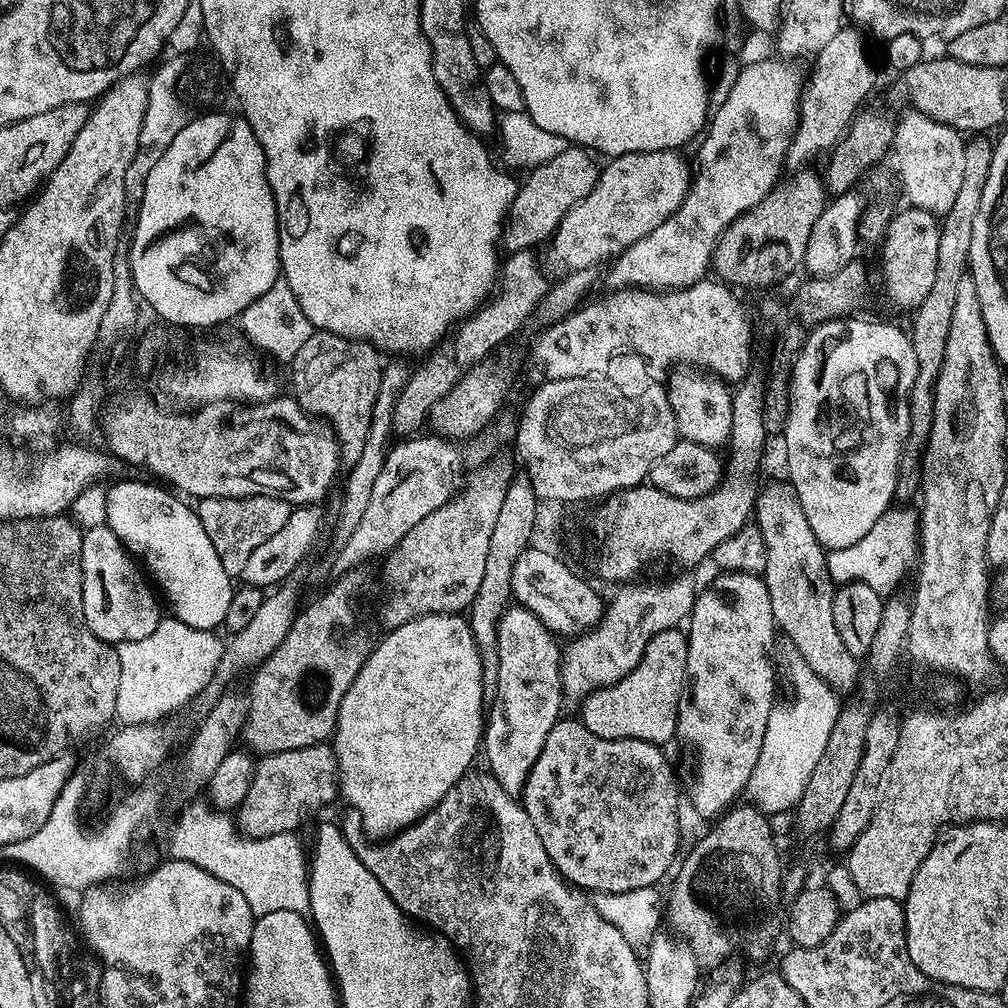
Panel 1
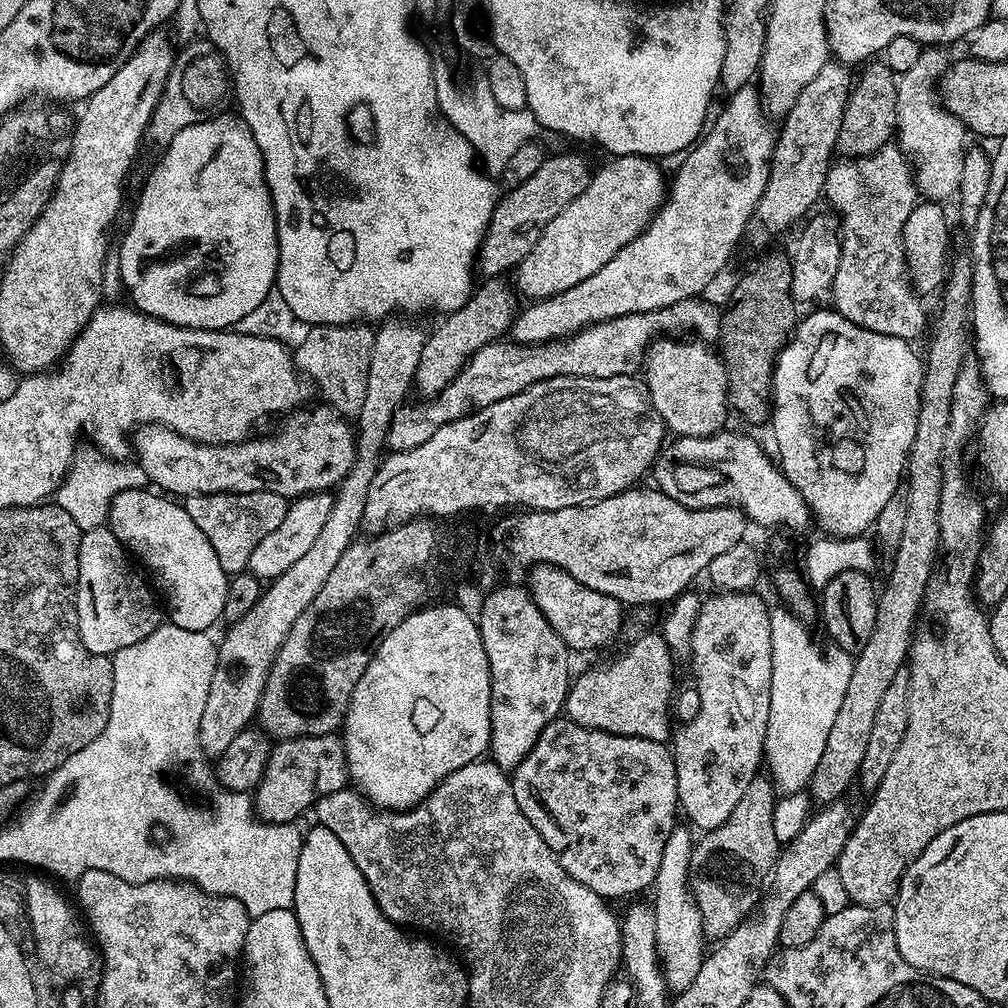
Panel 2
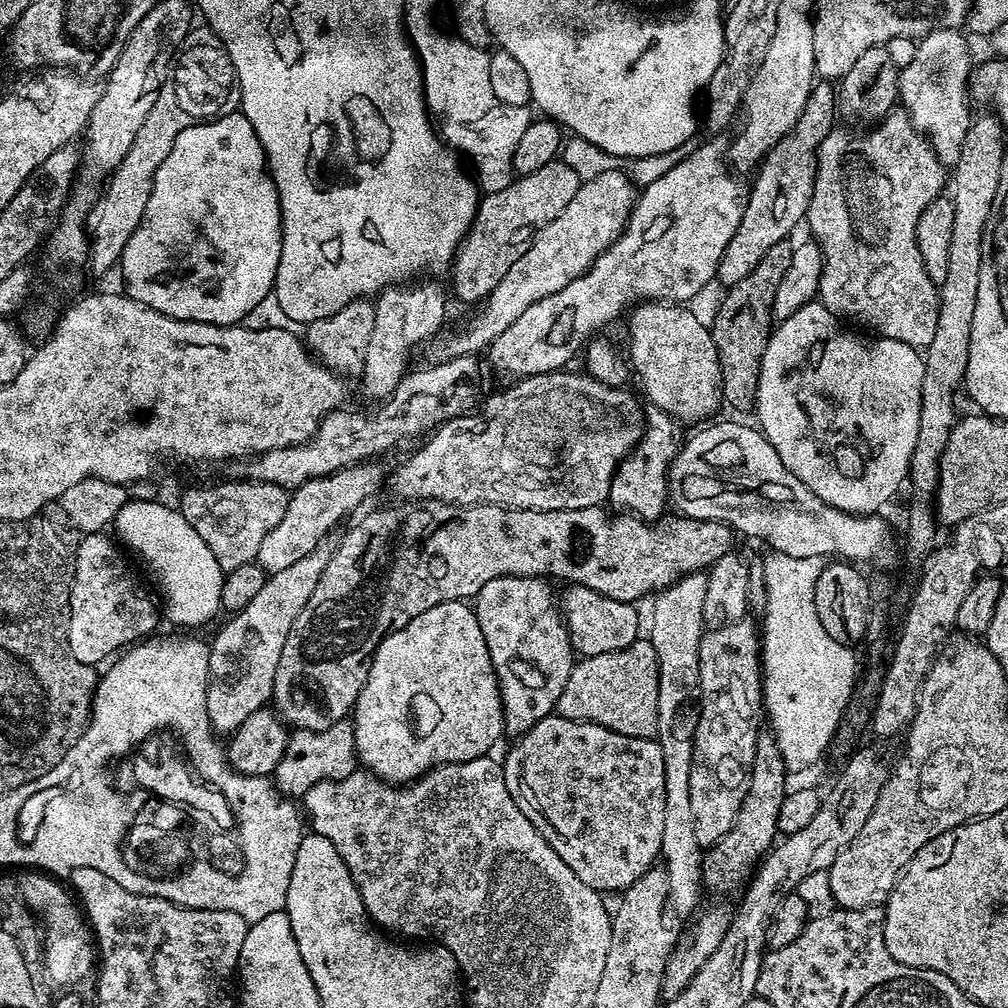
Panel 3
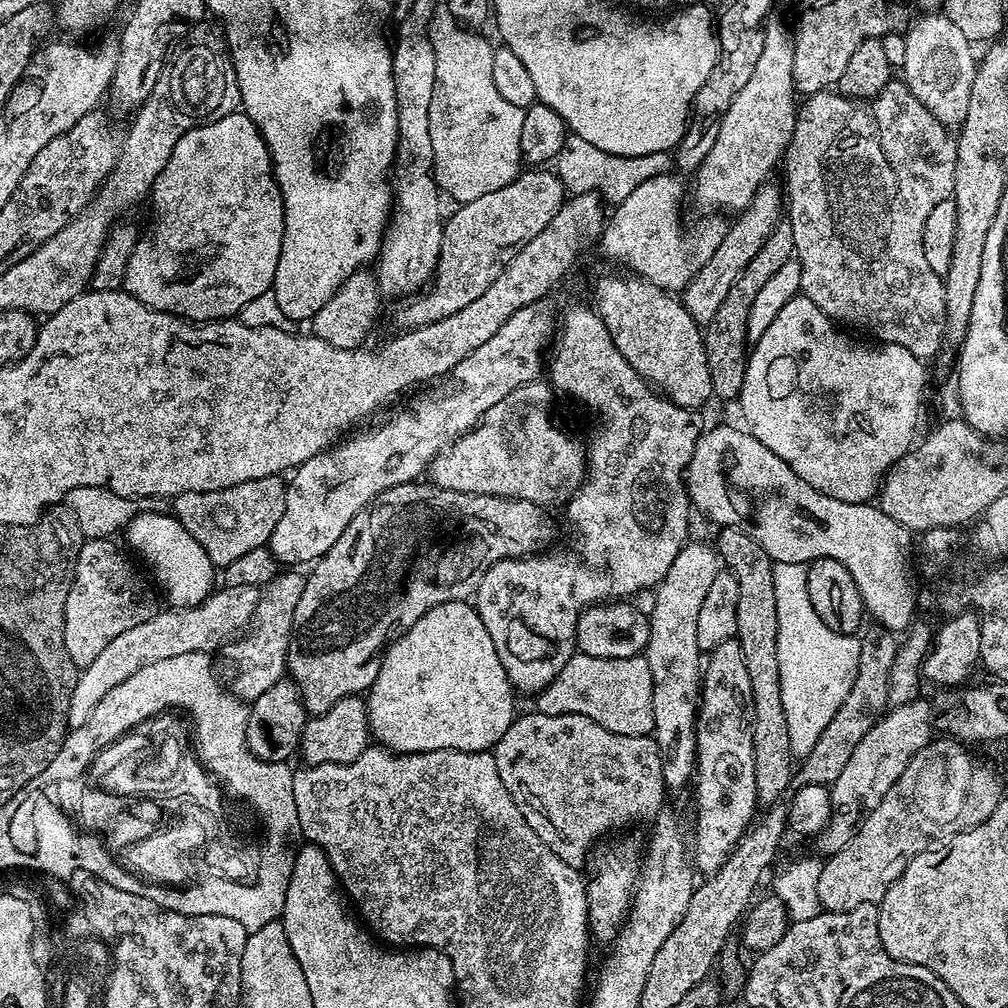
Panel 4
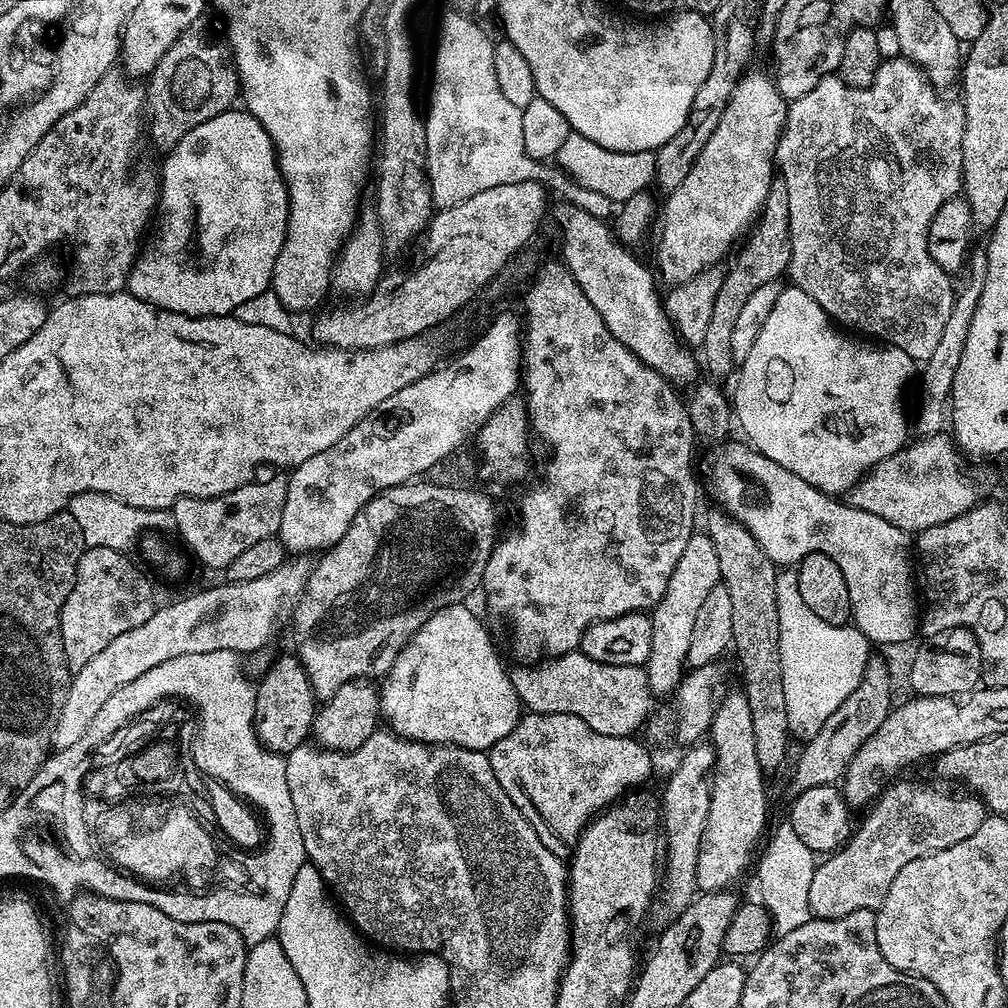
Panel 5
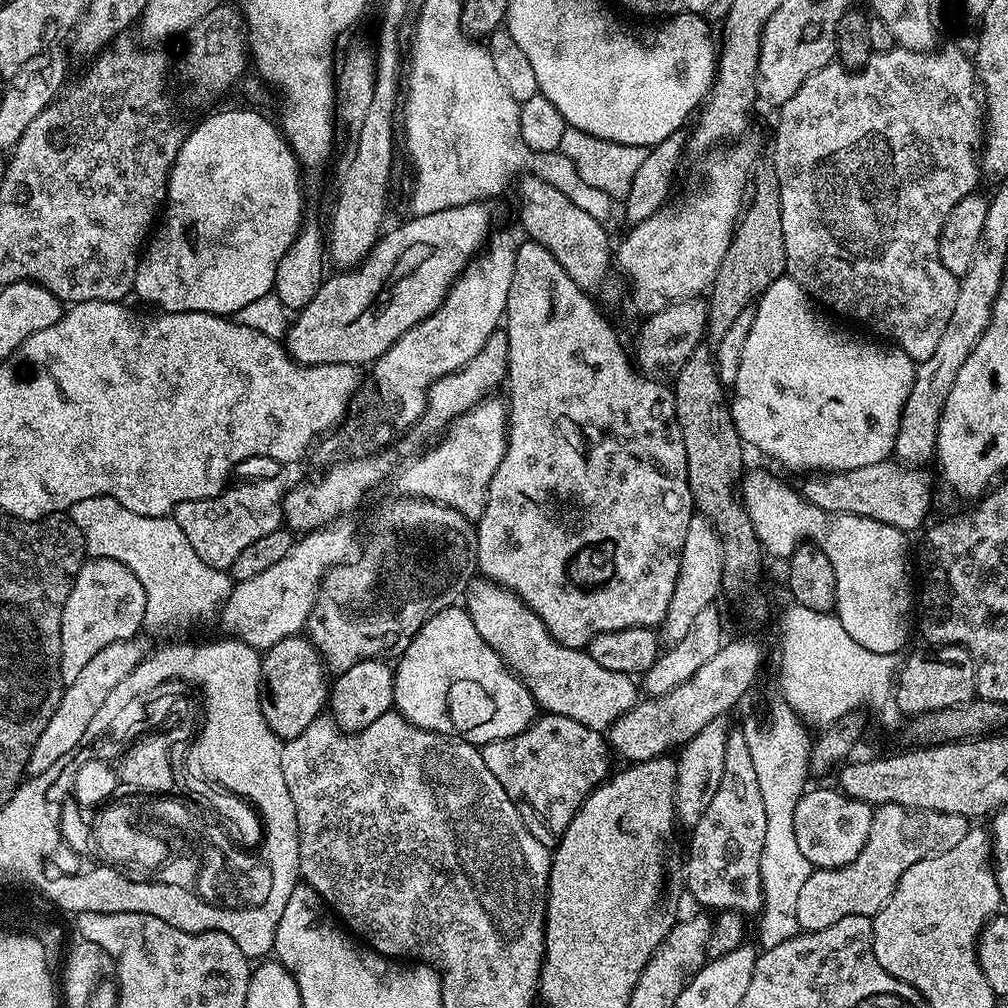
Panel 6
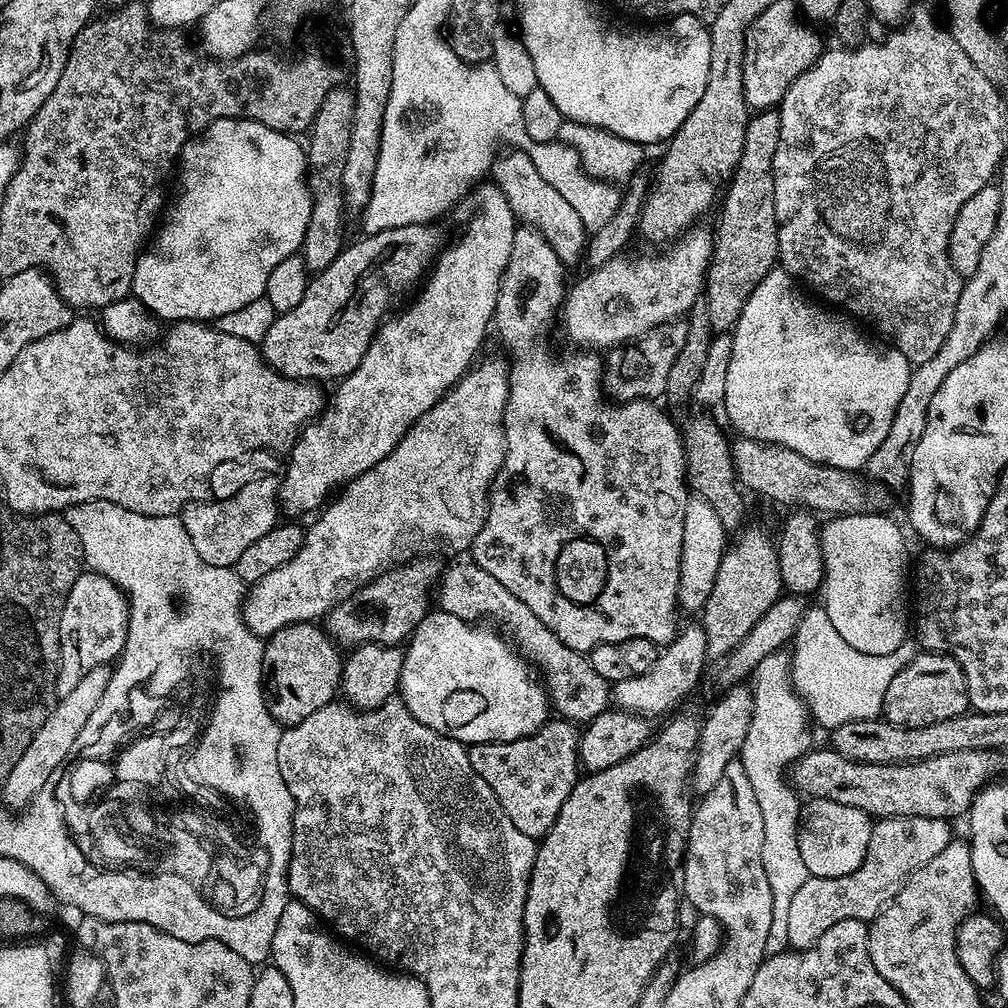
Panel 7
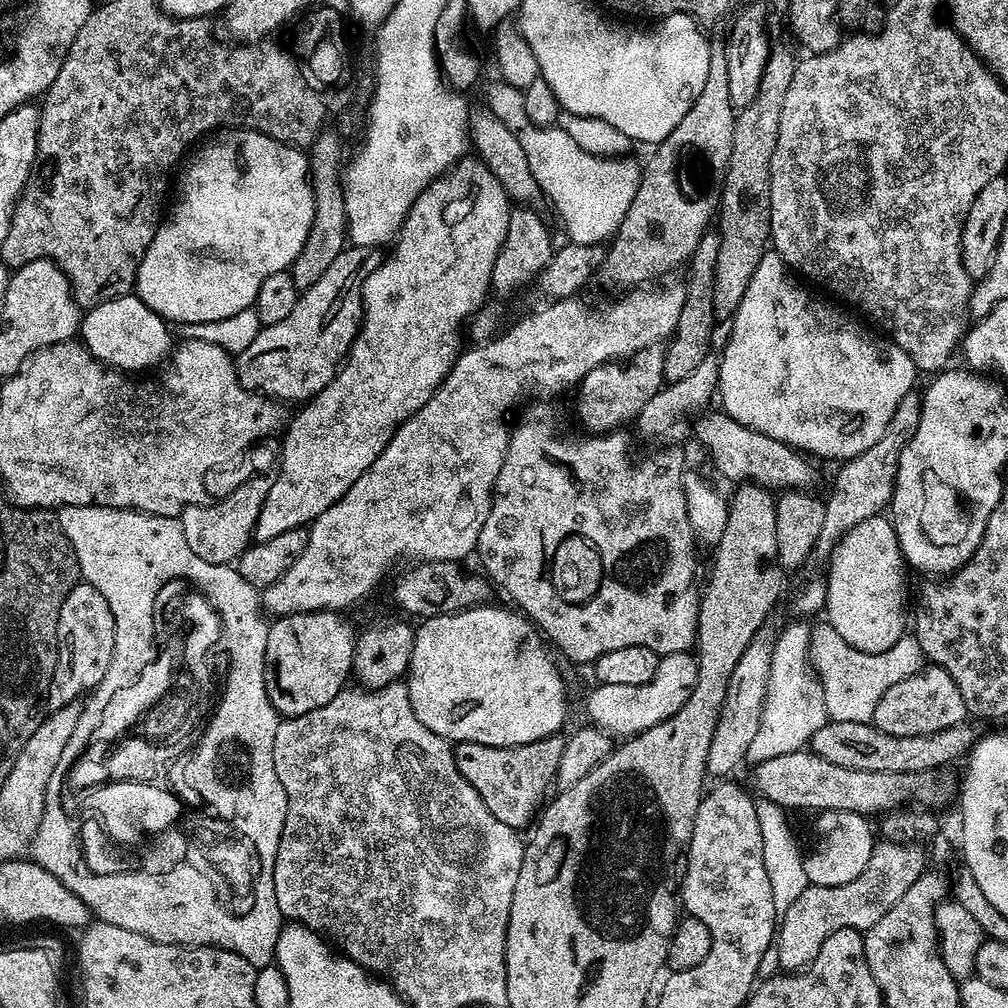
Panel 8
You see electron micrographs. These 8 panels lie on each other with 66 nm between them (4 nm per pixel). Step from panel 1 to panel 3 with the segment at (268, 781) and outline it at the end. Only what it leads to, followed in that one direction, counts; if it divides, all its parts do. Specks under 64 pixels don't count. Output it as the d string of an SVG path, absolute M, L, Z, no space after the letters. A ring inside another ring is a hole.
M345 718L334 722L334 726L326 726L326 730L295 729L288 737L286 754L282 754L282 762L278 762L276 767L274 783L285 797L302 798L310 790L310 786L323 780L341 780L357 771L357 768L352 721Z

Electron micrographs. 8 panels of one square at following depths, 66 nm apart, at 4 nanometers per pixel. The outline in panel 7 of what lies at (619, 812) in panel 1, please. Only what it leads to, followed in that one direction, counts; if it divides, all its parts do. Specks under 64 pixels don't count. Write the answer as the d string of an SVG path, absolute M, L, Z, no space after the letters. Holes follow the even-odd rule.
M552 718L529 736L517 740L493 740L490 744L474 744L468 748L470 766L487 782L490 790L494 790L502 810L506 810L510 822L514 822L514 826L518 826L522 834L543 838L550 830L550 826L554 826L558 818L558 810L562 810L562 802L566 802L573 786L577 784L576 771L580 772L582 767L579 756L581 733L576 728L577 725L573 721Z

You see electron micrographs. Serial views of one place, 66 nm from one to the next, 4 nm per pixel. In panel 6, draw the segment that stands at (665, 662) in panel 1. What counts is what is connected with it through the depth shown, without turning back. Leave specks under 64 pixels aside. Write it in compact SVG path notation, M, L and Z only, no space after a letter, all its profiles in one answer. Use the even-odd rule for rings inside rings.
M487 578L479 579L469 582L468 589L464 592L463 607L468 613L470 622L474 622L474 630L478 630L478 634L482 634L486 646L490 646L500 655L504 665L522 681L526 690L534 697L537 709L553 716L574 718L574 722L582 722L582 726L587 728L607 730L620 715L626 714L636 705L638 684L637 681L636 684L632 681L635 679L629 673L606 670L602 666L598 666L598 662L594 662L594 658L590 658L587 650L568 648L566 645L558 643L548 632L542 618L538 618L538 614L534 614L534 610L527 608L510 589L495 584Z

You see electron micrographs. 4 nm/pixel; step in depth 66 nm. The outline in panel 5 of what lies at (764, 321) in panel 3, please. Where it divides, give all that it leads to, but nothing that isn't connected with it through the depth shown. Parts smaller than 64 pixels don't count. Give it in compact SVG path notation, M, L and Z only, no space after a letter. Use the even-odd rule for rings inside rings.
M773 179L771 190L764 200L764 207L762 207L751 232L752 234L746 244L735 256L731 266L728 266L725 271L722 287L718 290L718 295L714 300L709 325L706 326L705 337L700 345L703 369L705 366L707 372L711 375L709 377L714 380L726 377L731 368L733 371L734 363L729 338L736 318L740 313L740 308L744 306L747 297L762 284L777 281L787 273L788 263L790 262L790 240L788 234L788 199L786 198L783 180Z

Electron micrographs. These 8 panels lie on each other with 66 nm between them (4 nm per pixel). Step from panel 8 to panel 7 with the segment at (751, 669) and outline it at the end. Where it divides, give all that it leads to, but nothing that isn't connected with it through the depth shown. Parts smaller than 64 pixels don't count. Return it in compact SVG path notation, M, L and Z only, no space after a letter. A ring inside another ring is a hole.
M734 683L728 692L703 717L700 726L700 737L696 743L696 757L692 763L692 779L690 788L693 793L703 794L718 786L726 766L737 759L742 750L742 742L746 742L746 730L750 730L752 717L752 689L747 683Z

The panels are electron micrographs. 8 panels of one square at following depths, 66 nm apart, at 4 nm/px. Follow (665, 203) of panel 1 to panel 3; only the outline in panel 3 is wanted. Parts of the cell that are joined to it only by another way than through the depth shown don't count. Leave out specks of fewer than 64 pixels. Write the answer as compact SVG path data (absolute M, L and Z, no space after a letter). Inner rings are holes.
M619 168L606 170L596 178L583 181L578 194L570 198L566 210L543 228L533 238L526 254L506 270L502 282L498 282L498 286L494 286L492 293L479 305L480 313L469 322L468 328L460 328L457 332L444 330L427 341L429 361L443 362L483 353L496 341L498 334L502 334L518 314L534 306L538 298L558 294L558 290L570 286L574 278L581 276L620 237L628 225L628 215L632 213L637 195L629 173Z

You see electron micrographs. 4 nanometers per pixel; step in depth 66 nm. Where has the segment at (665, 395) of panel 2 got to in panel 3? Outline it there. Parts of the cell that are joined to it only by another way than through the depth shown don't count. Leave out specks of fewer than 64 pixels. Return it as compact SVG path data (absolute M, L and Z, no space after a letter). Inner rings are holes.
M640 302L640 303L637 303L635 307L633 307L631 311L627 313L627 316L626 316L626 321L628 320L628 356L629 356L629 357L627 356L627 359L630 361L630 368L631 368L631 371L634 373L634 376L637 376L637 378L640 379L640 384L642 387L644 387L644 392L646 395L648 395L649 402L652 403L651 407L655 409L655 411L664 412L668 416L671 416L672 419L677 422L683 422L683 420L685 420L686 423L692 424L695 422L695 420L702 420L700 422L704 422L704 421L707 421L709 418L712 418L712 417L707 418L707 416L712 416L715 414L716 407L718 406L721 407L722 399L721 399L721 391L720 391L720 370L719 370L719 362L718 362L718 351L715 349L714 338L711 336L711 327L709 327L709 325L705 322L703 324L703 322L700 321L699 318L696 317L695 314L692 313L691 310L688 308L691 308L691 307L681 306L679 303L676 303L676 302Z

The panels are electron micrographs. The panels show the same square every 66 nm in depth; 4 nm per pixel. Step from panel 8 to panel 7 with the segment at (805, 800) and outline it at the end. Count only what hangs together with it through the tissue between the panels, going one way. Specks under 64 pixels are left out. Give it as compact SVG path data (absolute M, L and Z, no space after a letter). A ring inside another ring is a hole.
M824 746L817 750L809 750L790 768L790 783L797 793L805 797L830 799L844 806L854 806L871 818L885 816L925 816L948 820L952 816L963 817L968 811L981 788L993 779L996 767L1000 764L1001 753L996 750L968 749L954 750L950 754L938 754L925 760L915 760L909 764L863 764L857 760L846 758L833 752L831 747Z

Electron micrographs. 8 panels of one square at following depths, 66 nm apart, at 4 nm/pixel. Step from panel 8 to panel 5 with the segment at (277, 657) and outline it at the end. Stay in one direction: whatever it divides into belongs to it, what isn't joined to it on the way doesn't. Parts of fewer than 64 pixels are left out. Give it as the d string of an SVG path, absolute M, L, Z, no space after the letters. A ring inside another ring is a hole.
M295 654L280 656L269 663L255 685L256 705L254 706L254 726L256 737L271 752L287 754L302 746L309 739L312 719L318 711L318 701L310 686L310 678L304 665Z

